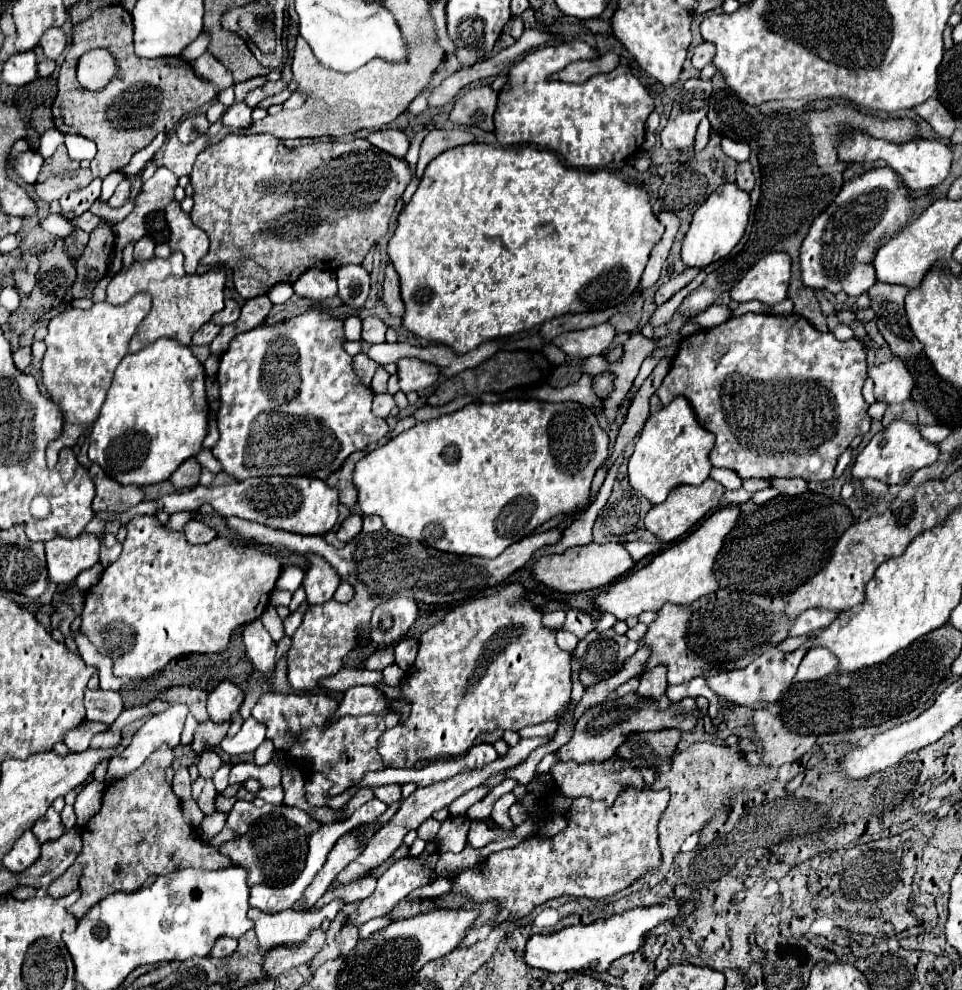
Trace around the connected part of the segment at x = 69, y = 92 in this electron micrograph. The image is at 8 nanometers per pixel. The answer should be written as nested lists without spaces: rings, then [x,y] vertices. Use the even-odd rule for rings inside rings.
[[[123,6],[99,8],[89,20],[73,26],[73,42],[69,44],[67,58],[59,70],[57,84],[59,92],[53,102],[53,118],[57,130],[63,134],[79,134],[93,140],[99,152],[91,160],[88,169],[79,168],[69,174],[51,176],[43,184],[35,184],[35,196],[45,202],[59,200],[65,192],[85,188],[93,178],[105,178],[107,174],[123,168],[131,156],[151,144],[159,132],[171,132],[183,116],[191,114],[203,104],[209,104],[217,96],[213,82],[199,78],[193,66],[183,58],[137,58],[133,52],[131,14]],[[97,46],[105,46],[113,52],[119,70],[109,86],[99,92],[89,92],[77,82],[75,68],[79,56]]]

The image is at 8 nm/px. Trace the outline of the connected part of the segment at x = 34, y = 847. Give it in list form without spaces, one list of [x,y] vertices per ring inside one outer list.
[[[27,830],[13,846],[11,852],[5,854],[3,858],[3,866],[13,872],[13,874],[19,874],[23,872],[25,868],[29,868],[35,860],[37,860],[37,854],[41,850],[41,844],[37,842],[37,838],[33,836],[31,830]]]

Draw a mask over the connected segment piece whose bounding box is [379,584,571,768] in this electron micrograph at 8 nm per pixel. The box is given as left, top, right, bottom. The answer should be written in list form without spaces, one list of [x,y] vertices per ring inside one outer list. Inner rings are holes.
[[[519,584],[501,586],[491,596],[475,598],[475,600],[469,600],[469,602],[453,608],[439,624],[435,624],[433,628],[423,632],[423,636],[419,640],[419,656],[417,656],[417,660],[415,660],[415,664],[411,668],[411,676],[409,676],[407,684],[401,686],[401,690],[403,690],[403,698],[401,700],[411,704],[411,716],[405,722],[401,722],[399,726],[391,728],[387,734],[383,734],[379,738],[379,754],[383,756],[383,760],[389,766],[413,768],[417,762],[423,762],[423,760],[439,760],[439,758],[461,756],[461,754],[465,754],[473,746],[473,740],[481,732],[493,732],[495,728],[499,728],[499,730],[515,730],[517,732],[517,730],[521,730],[527,724],[541,724],[541,722],[547,722],[547,720],[557,720],[559,712],[563,714],[565,704],[569,704],[569,698],[571,698],[571,666],[569,666],[571,664],[571,654],[561,650],[555,644],[553,630],[549,630],[549,628],[545,628],[541,624],[543,614],[539,610],[535,610],[529,602],[523,602],[521,596],[523,596],[523,588]]]

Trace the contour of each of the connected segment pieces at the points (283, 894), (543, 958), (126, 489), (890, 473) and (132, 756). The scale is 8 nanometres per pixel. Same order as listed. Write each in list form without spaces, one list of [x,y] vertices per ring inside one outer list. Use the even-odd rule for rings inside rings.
[[[303,870],[301,876],[281,888],[275,886],[265,886],[265,884],[255,884],[249,888],[249,906],[255,906],[263,912],[281,912],[291,908],[301,896],[305,886],[309,886],[313,880],[313,874],[309,870]]]
[[[669,900],[661,906],[649,906],[649,908],[631,908],[623,914],[615,914],[607,920],[595,920],[591,924],[577,924],[567,926],[553,934],[533,934],[525,944],[523,960],[533,966],[547,972],[563,972],[563,970],[593,970],[593,972],[605,972],[613,960],[633,954],[641,948],[645,932],[653,930],[657,924],[673,920],[675,926],[683,922],[687,916],[687,908],[681,908],[675,900]]]
[[[99,466],[89,468],[91,478],[97,488],[97,496],[93,500],[95,512],[125,512],[143,500],[143,488],[139,486],[121,486],[113,482]]]
[[[895,420],[893,424],[889,424],[887,428],[883,428],[881,432],[877,432],[871,442],[863,448],[863,452],[857,456],[851,474],[855,480],[865,480],[865,478],[877,478],[887,482],[889,486],[901,484],[907,478],[911,478],[911,474],[915,474],[917,470],[931,466],[937,458],[939,458],[939,444],[933,444],[929,440],[925,440],[921,436],[919,424],[911,424],[905,420]]]
[[[175,704],[167,708],[165,712],[151,716],[145,724],[141,724],[131,744],[113,760],[109,760],[107,782],[125,778],[133,770],[137,770],[149,758],[149,754],[157,750],[157,746],[167,744],[175,748],[179,744],[179,736],[181,736],[187,714],[189,714],[189,708],[185,704]]]

